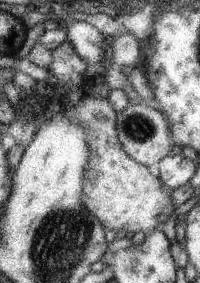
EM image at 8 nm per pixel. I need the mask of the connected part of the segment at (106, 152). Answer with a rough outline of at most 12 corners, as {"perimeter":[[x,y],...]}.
{"perimeter":[[100,95],[60,112],[86,131],[81,201],[109,230],[161,228],[176,209],[119,141]]}

